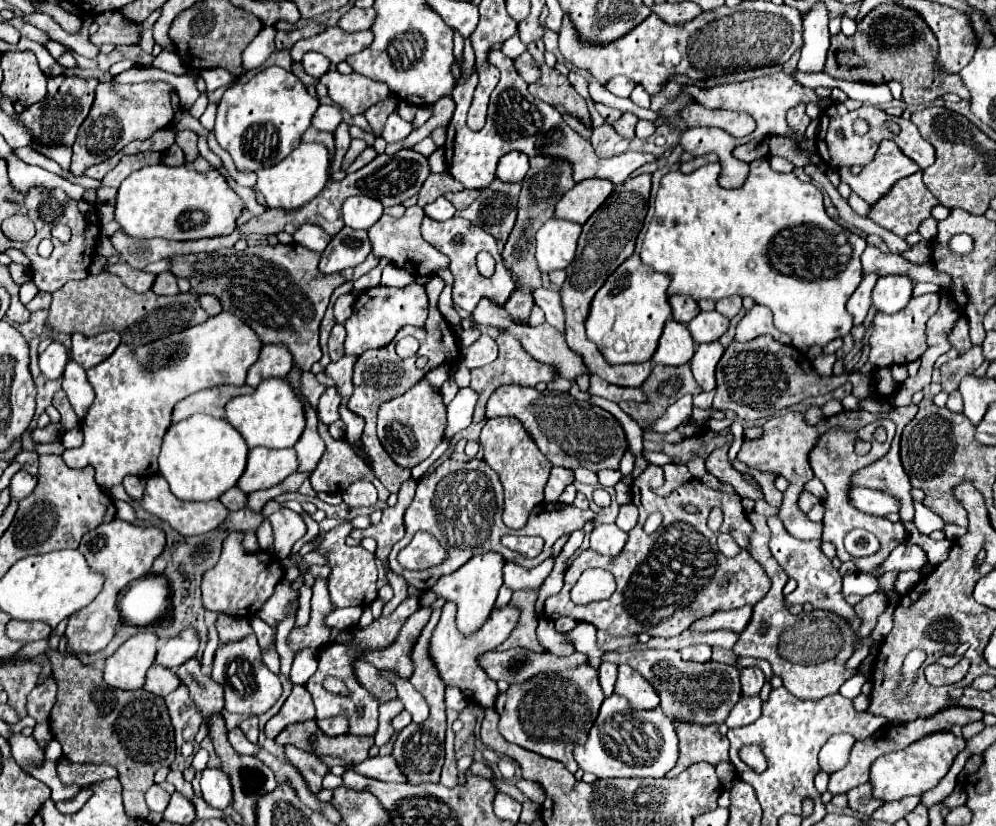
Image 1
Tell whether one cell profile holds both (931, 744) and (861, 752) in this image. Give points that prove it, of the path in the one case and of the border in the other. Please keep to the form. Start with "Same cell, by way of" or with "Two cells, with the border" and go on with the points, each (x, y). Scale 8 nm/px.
Two cells, with the border (869, 782), (869, 772), (872, 763), (878, 757), (901, 751), (914, 741), (921, 740), (926, 735), (951, 729)

